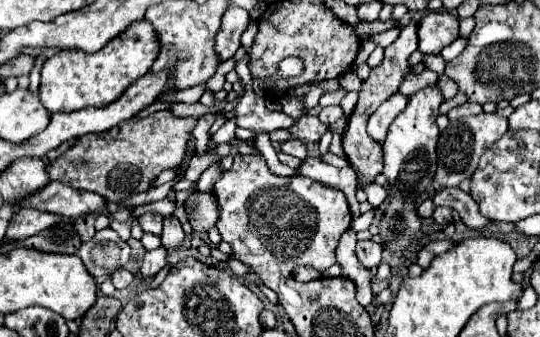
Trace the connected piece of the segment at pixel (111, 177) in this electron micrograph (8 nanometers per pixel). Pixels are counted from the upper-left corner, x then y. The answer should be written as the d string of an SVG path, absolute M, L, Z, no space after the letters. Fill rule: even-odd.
M161 110L143 120L127 120L101 134L85 134L85 136L77 138L77 142L61 158L57 158L55 162L51 162L47 166L49 176L51 176L51 180L59 180L77 190L97 192L97 194L105 196L109 202L117 202L117 204L125 202L139 192L147 192L163 170L173 168L181 162L181 158L185 154L187 138L189 138L191 130L195 128L195 122L197 122L197 118L175 118L169 110Z

